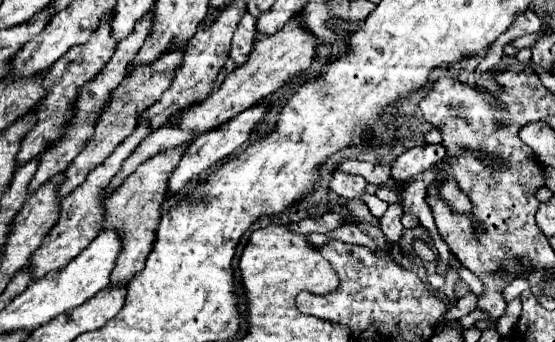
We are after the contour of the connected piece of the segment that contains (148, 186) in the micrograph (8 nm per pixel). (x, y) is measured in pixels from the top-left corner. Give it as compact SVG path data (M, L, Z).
M178 146L174 150L166 150L156 154L154 158L146 160L144 164L140 164L136 168L134 174L130 174L122 186L118 186L114 190L114 194L110 198L106 198L104 202L104 228L114 228L118 238L120 238L120 254L116 258L116 266L110 274L110 288L116 286L124 286L130 282L132 276L136 276L136 272L140 272L140 268L144 268L144 260L150 254L152 242L154 242L154 234L160 222L160 204L164 200L166 194L166 184L168 184L168 176L170 172L176 168L176 164L182 158L182 152L186 150L186 146Z

